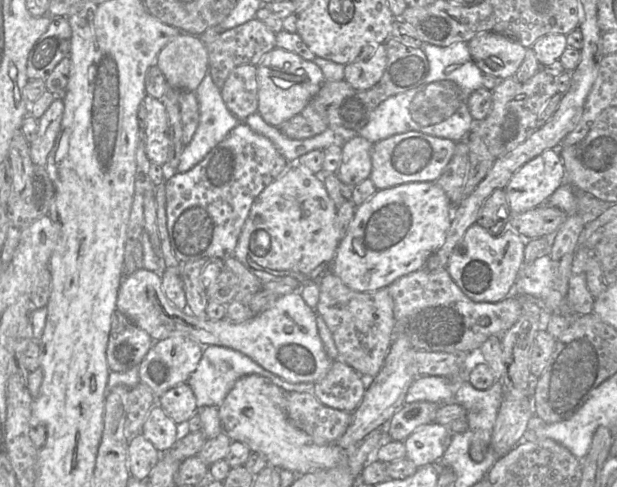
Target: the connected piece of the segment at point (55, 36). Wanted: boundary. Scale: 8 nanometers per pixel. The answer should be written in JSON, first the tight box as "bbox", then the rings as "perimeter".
{"bbox":[27,17,72,80],"perimeter":[[[54,17],[46,32],[34,43],[27,61],[29,80],[45,80],[56,65],[69,57],[72,29],[68,17]]]}

